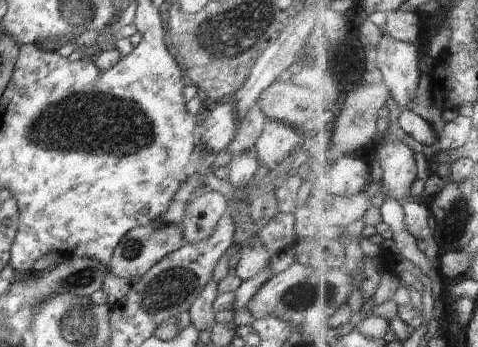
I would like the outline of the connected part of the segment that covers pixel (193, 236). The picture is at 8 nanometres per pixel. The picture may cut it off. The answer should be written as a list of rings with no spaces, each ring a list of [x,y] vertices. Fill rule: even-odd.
[[[218,191],[202,194],[187,205],[181,225],[186,242],[198,243],[210,237],[228,205],[229,203]]]

